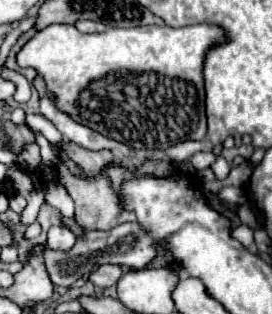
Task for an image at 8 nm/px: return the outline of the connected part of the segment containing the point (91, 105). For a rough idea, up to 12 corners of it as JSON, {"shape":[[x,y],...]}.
{"shape":[[48,25],[56,107],[134,149],[206,135],[214,25]]}

